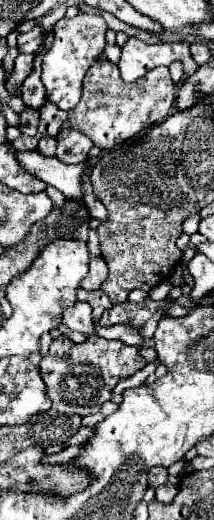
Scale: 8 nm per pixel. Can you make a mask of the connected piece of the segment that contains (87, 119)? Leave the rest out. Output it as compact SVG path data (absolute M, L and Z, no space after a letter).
M101 57L101 61L87 71L87 77L83 79L81 101L77 103L77 107L67 111L69 115L63 127L85 133L99 149L113 149L135 137L139 131L151 127L153 123L167 119L171 115L173 101L175 85L167 67L155 67L141 79L125 83L119 77L119 69L105 57Z

